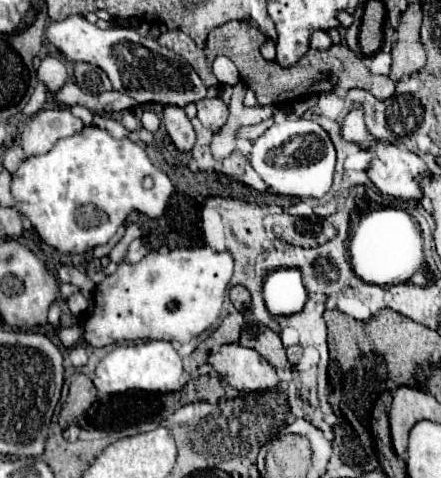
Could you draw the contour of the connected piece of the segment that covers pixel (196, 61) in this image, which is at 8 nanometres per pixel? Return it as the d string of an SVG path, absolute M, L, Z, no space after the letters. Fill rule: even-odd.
M231 20L231 22L227 22L227 24L219 26L219 28L215 28L215 30L209 34L209 40L207 40L207 48L205 48L205 50L199 50L199 48L195 46L195 42L193 42L187 34L183 34L183 32L179 32L179 30L161 34L157 42L159 42L161 46L167 46L167 48L171 48L173 52L181 54L181 56L195 68L195 72L201 76L201 80L205 82L207 88L219 84L219 80L215 78L215 74L213 74L213 70L211 70L213 60L215 60L217 56L227 56L229 60L235 62L235 66L237 66L237 70L239 70L239 76L241 76L241 82L243 82L249 90L255 92L255 98L257 98L257 102L259 102L261 106L265 106L265 104L275 104L275 106L277 106L277 104L283 104L283 102L287 102L287 100L297 100L297 98L305 96L309 84L313 82L311 78L317 78L317 74L319 74L319 72L325 72L325 70L329 70L329 72L333 72L333 74L337 76L337 80L339 80L339 94L345 94L345 92L351 90L351 88L365 88L365 90L369 90L375 98L385 100L385 98L391 98L393 92L395 92L395 86L393 86L393 82L391 82L389 76L377 76L377 74L373 74L373 72L371 72L347 46L343 46L343 44L333 44L333 46L327 48L327 50L309 48L309 52L307 52L297 64L285 68L285 66L281 66L281 64L269 64L267 60L263 60L263 56L261 56L261 52L259 52L259 46L263 44L263 40L265 40L265 34L263 34L257 26L251 26L249 22Z

